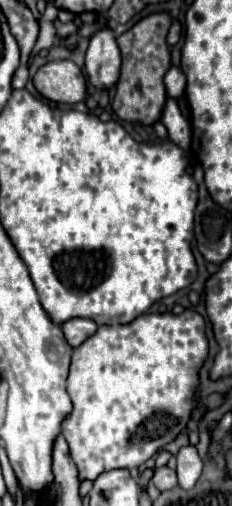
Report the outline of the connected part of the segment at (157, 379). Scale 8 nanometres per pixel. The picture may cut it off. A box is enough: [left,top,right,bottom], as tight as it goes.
[63,308,209,480]

